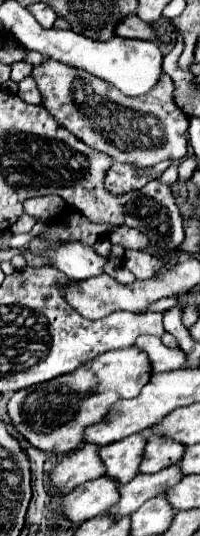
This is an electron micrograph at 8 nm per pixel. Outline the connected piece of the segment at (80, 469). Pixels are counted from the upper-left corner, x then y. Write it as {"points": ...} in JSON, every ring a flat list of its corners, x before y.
{"points":[[85,444,71,454,67,454,53,470,51,484,61,492,71,492,75,486,95,480,105,474,105,466,101,466,101,458,97,458,97,450,101,446]]}

